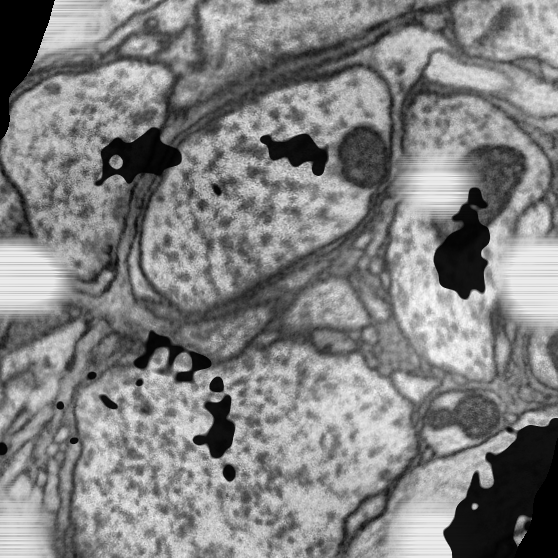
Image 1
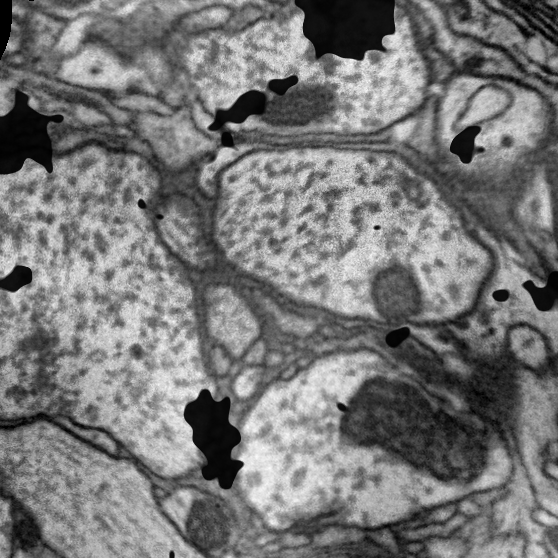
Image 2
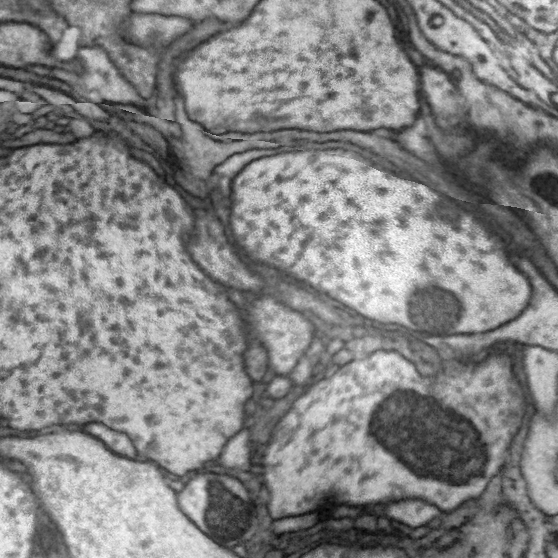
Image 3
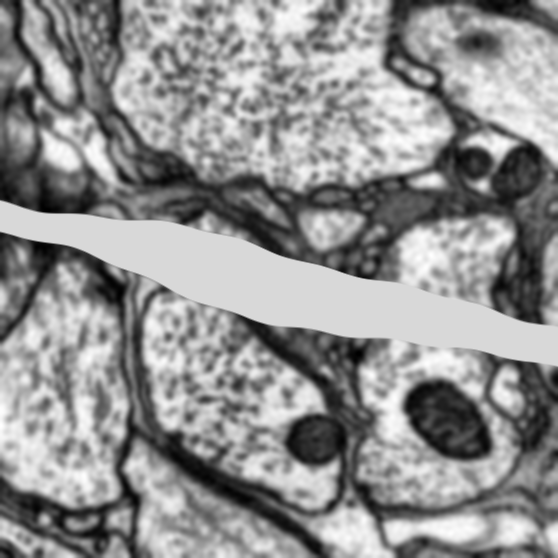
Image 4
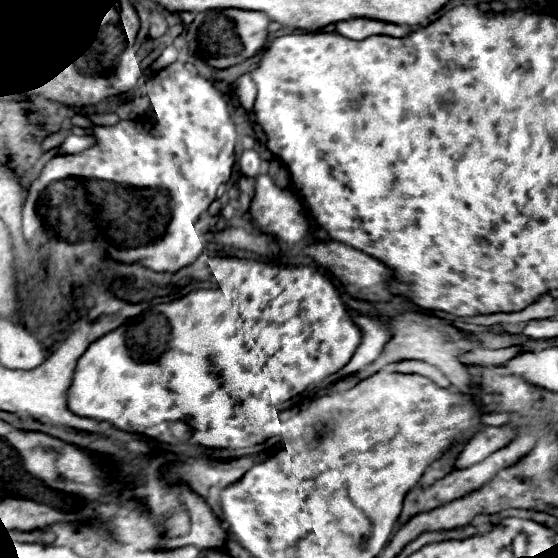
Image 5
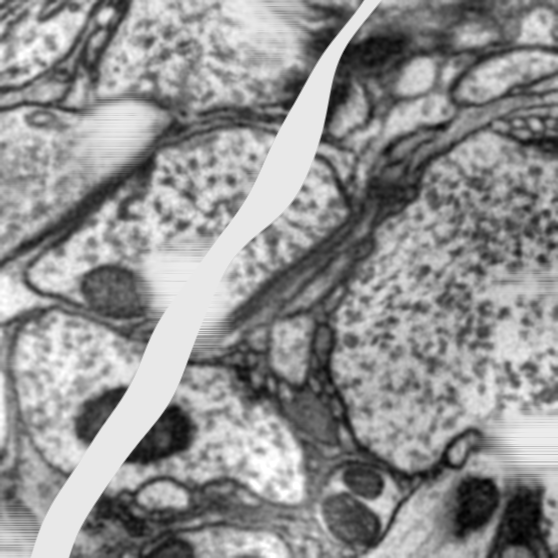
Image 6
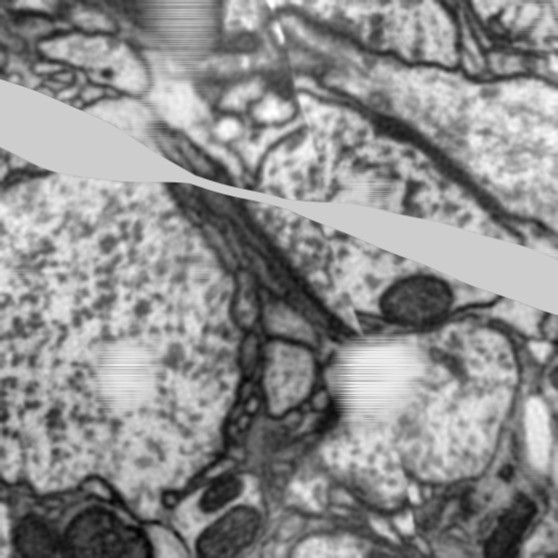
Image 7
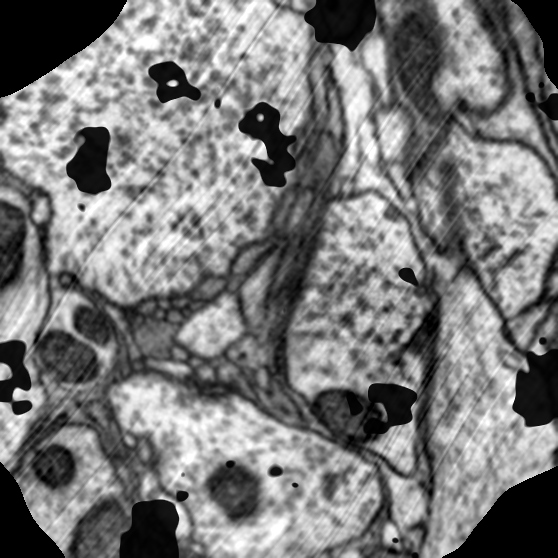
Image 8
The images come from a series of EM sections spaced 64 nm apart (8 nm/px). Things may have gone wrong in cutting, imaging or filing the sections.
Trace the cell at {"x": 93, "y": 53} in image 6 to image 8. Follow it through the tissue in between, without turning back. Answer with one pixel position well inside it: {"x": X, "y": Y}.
{"x": 554, "y": 287}

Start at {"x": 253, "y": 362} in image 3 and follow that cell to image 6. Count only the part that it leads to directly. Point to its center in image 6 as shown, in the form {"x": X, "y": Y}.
{"x": 322, "y": 340}

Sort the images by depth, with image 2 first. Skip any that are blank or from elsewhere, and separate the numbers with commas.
2, 5, 3, 1, 4, 6, 8, 7

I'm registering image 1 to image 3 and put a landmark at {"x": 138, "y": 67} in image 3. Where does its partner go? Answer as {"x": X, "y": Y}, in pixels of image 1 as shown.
{"x": 37, "y": 321}

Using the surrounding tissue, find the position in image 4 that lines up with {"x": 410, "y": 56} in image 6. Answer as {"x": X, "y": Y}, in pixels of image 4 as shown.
{"x": 48, "y": 168}

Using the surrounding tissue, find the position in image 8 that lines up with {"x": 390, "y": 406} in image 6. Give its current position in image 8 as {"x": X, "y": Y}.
{"x": 117, "y": 250}

